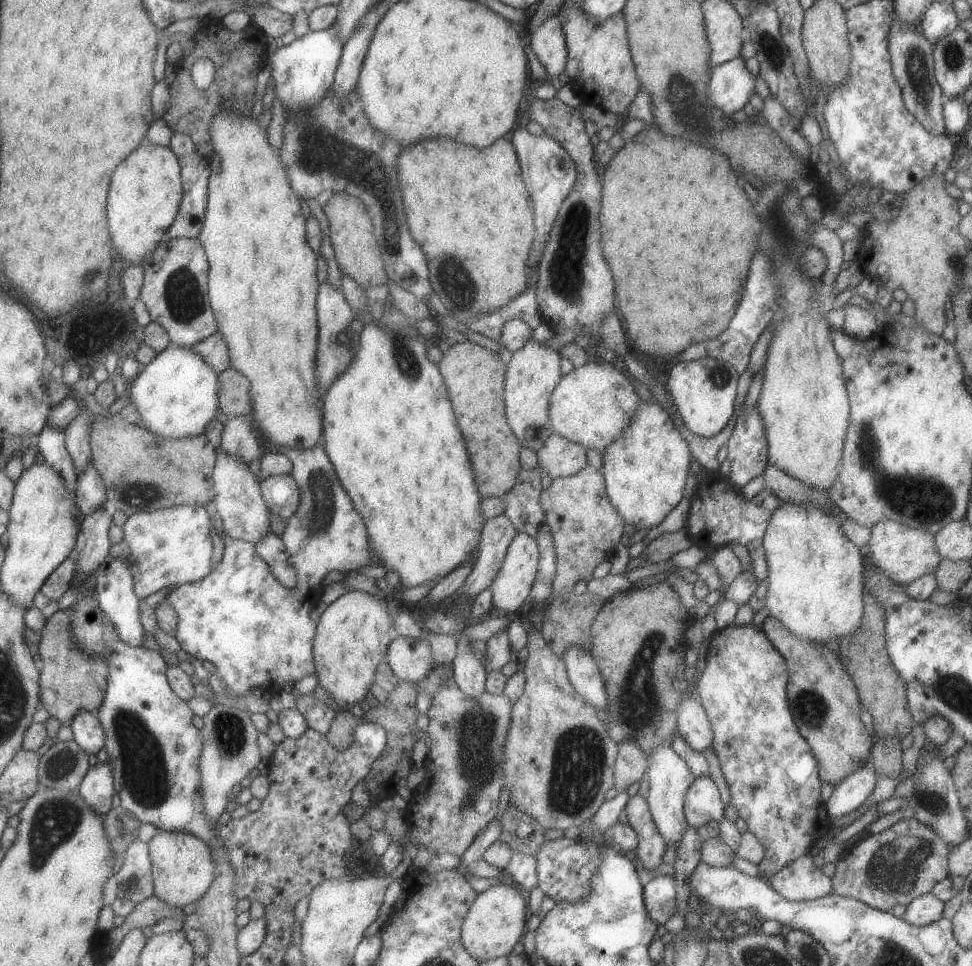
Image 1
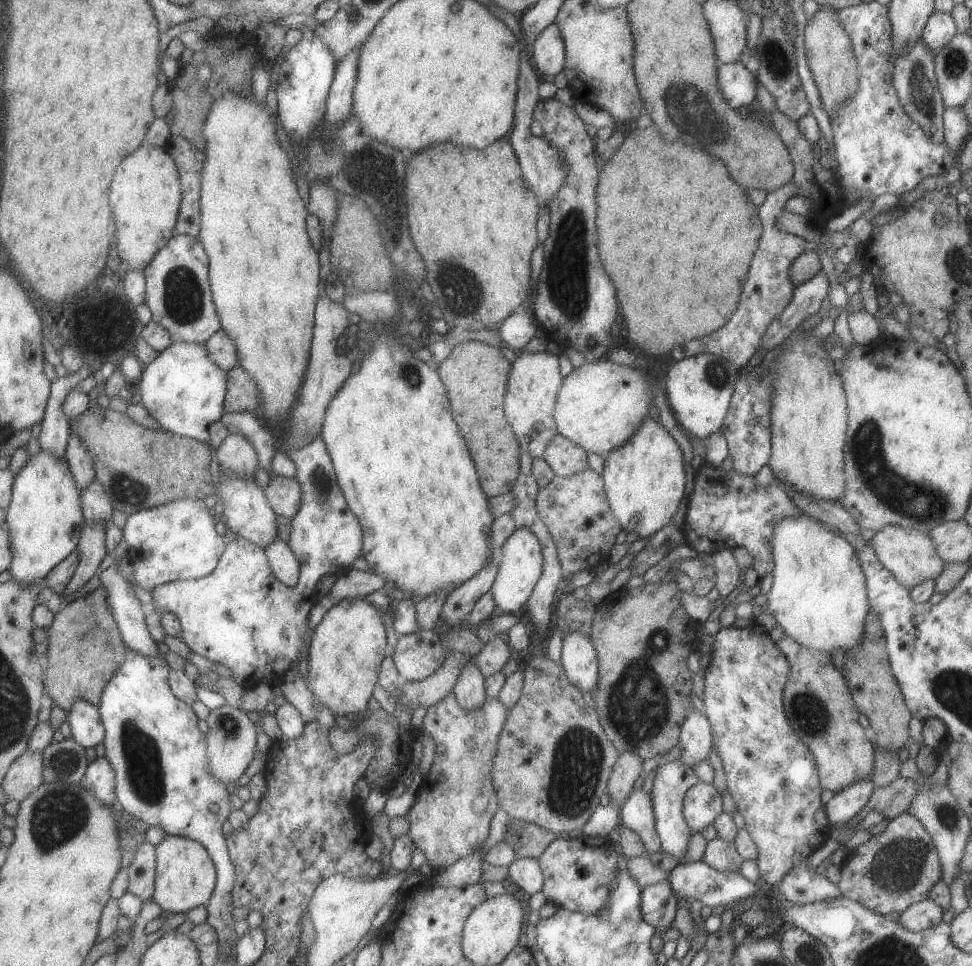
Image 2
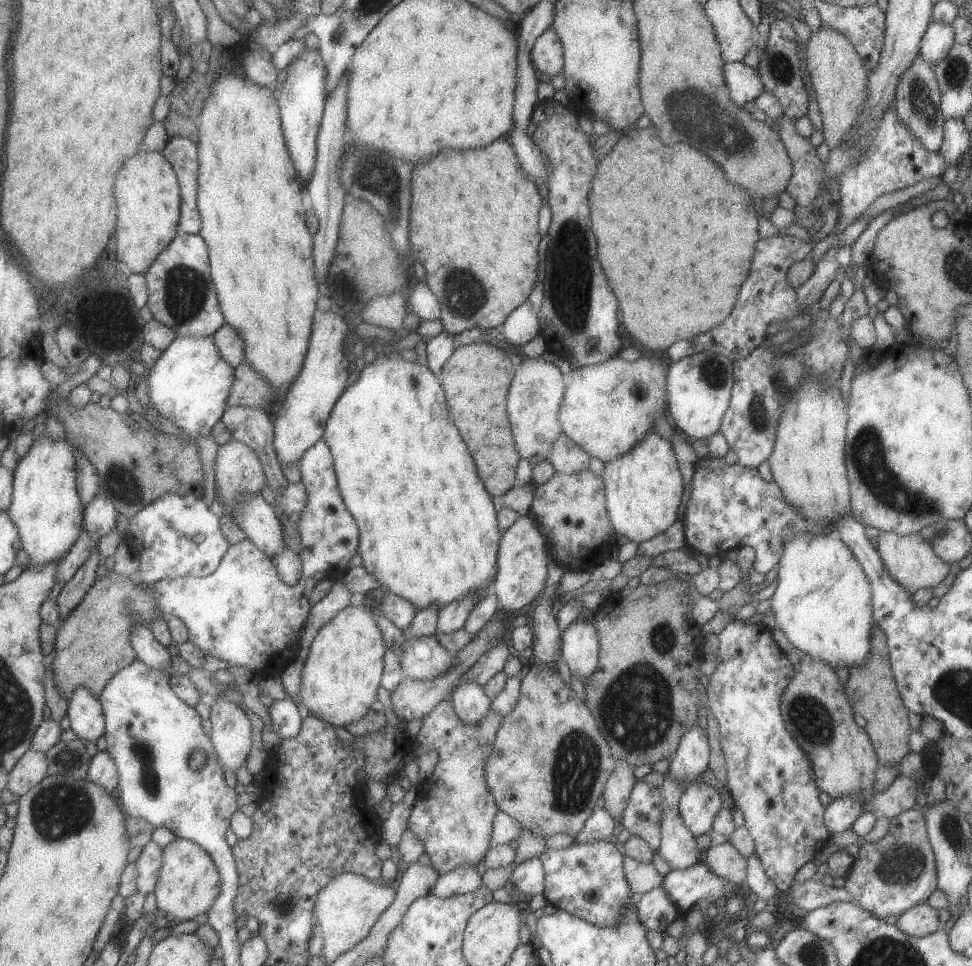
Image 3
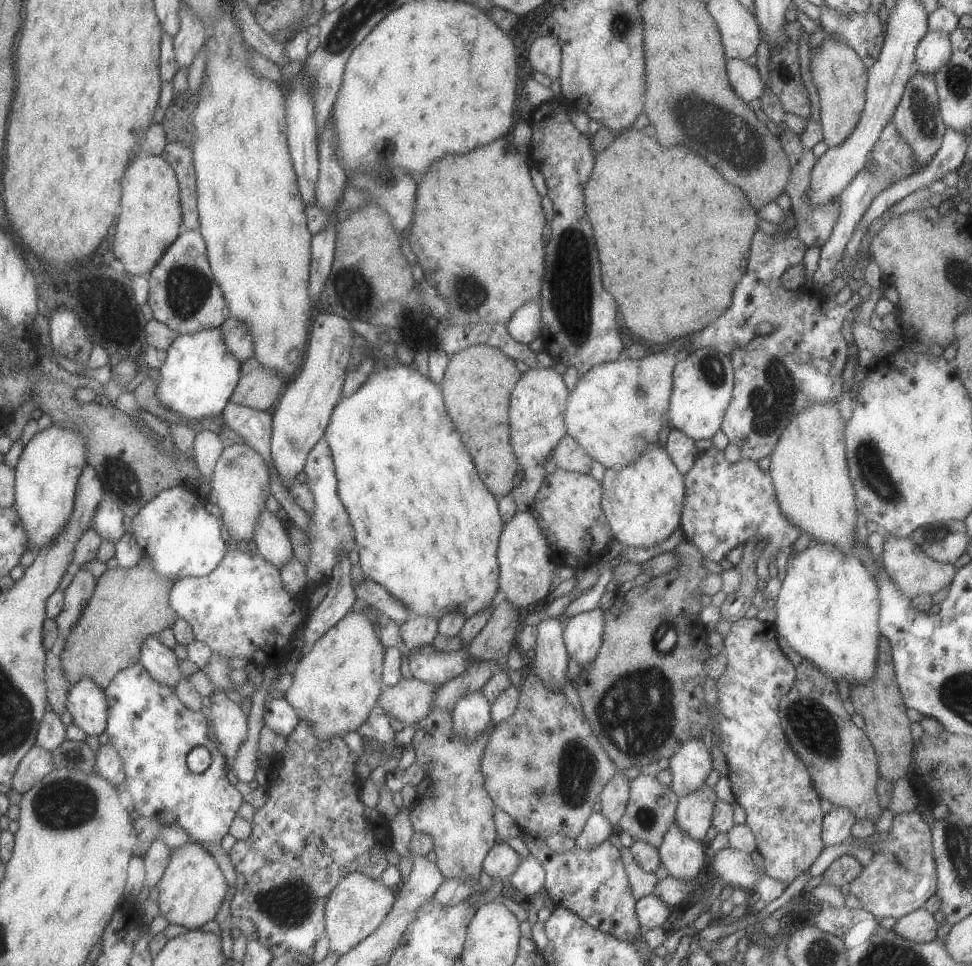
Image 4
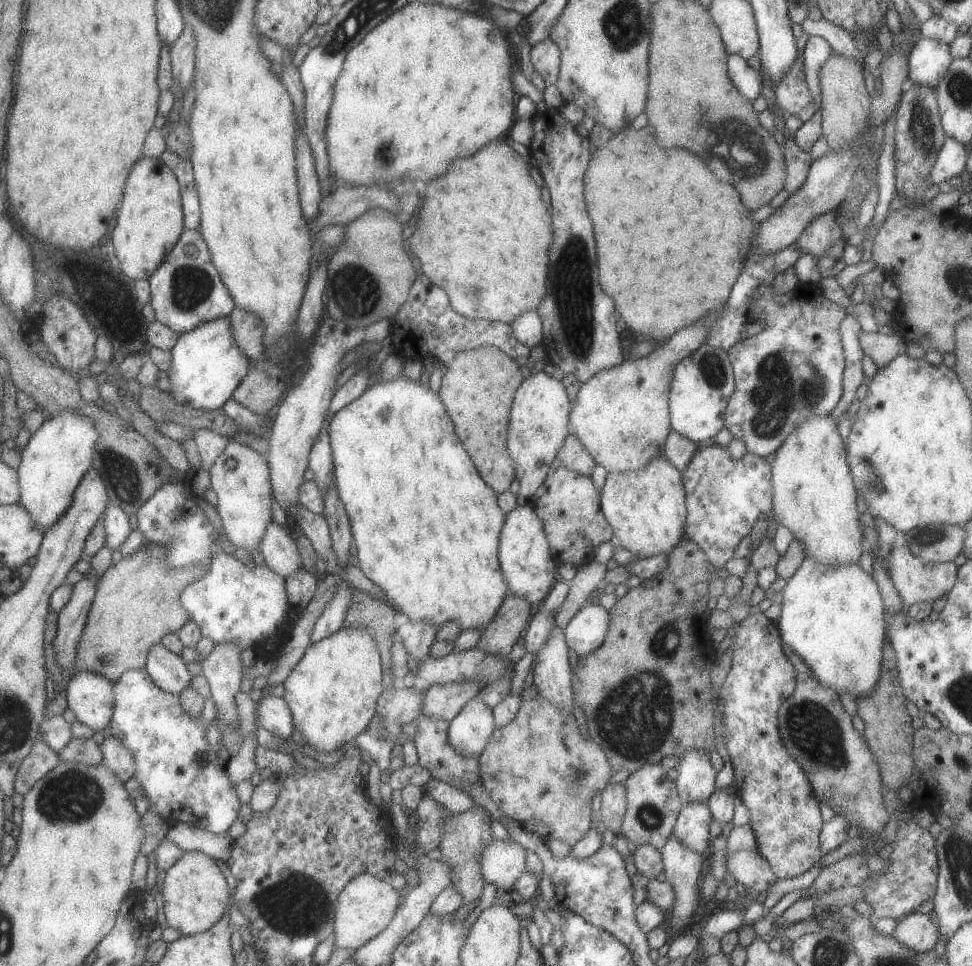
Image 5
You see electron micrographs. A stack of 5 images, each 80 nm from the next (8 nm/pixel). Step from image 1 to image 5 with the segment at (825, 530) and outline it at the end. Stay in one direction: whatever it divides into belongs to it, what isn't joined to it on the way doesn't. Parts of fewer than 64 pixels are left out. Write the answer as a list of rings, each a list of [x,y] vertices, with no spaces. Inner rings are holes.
[[[805,556],[799,568],[787,578],[779,606],[780,616],[776,621],[779,638],[807,664],[807,668],[823,686],[835,692],[847,692],[861,698],[873,692],[881,670],[881,652],[885,636],[885,608],[881,594],[873,578],[863,572],[858,564],[827,566]]]

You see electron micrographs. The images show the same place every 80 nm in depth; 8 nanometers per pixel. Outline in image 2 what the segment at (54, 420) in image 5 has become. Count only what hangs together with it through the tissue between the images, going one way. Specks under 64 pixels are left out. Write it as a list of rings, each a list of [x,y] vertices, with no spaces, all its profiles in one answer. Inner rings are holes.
[[[45,450],[31,456],[13,478],[10,504],[5,509],[5,515],[9,540],[11,540],[9,542],[11,562],[7,568],[10,581],[33,584],[45,578],[53,566],[57,566],[76,549],[82,526],[86,524],[82,516],[81,504],[79,504],[79,491],[74,484],[66,460],[53,458]]]

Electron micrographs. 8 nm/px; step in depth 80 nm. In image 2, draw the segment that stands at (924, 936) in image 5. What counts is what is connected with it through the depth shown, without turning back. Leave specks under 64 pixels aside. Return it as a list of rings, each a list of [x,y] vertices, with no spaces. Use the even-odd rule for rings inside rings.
[[[929,898],[913,902],[897,918],[897,923],[910,932],[925,930],[942,922],[942,911]]]

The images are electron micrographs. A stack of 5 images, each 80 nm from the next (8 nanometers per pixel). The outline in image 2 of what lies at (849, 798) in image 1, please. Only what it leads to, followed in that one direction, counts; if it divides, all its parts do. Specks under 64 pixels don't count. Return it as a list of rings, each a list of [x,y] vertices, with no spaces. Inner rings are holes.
[[[863,778],[843,786],[824,805],[829,826],[852,824],[854,817],[865,807],[873,791],[870,778]]]

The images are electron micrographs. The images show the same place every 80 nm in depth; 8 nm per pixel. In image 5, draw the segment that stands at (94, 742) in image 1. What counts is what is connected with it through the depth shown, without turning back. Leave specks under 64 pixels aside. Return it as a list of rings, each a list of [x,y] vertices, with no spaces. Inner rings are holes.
[[[91,670],[76,672],[64,690],[67,709],[93,732],[103,730],[111,721],[113,684]]]

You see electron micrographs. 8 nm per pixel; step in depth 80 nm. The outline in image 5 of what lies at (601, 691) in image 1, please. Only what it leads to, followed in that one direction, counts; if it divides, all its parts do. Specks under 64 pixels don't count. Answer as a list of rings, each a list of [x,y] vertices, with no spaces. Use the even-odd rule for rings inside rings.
[[[599,604],[584,606],[563,628],[567,648],[577,655],[591,654],[602,643],[609,625],[609,616]]]

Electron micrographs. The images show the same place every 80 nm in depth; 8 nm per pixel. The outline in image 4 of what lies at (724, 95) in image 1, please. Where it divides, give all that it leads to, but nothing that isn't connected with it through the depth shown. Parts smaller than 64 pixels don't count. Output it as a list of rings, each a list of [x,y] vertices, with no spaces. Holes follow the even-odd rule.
[[[727,59],[725,70],[731,90],[743,102],[761,98],[765,88],[755,66],[749,66],[742,59]]]

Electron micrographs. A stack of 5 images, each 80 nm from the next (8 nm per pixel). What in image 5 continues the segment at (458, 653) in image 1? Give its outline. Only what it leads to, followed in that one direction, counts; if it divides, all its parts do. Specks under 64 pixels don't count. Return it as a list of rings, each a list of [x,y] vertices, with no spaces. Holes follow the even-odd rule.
[[[475,696],[451,718],[447,739],[457,754],[479,757],[495,728],[492,710]]]

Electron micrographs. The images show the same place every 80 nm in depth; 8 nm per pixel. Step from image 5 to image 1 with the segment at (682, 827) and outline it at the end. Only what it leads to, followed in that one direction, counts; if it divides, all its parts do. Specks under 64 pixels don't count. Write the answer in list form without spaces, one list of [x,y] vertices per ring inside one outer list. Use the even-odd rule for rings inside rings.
[[[697,776],[689,784],[684,797],[684,818],[688,826],[697,829],[709,820],[724,818],[719,790],[710,776]]]

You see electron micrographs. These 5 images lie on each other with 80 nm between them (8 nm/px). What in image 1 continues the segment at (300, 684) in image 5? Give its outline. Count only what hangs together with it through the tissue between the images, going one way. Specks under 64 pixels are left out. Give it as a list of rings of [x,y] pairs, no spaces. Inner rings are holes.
[[[350,591],[326,606],[316,623],[313,640],[313,662],[317,684],[335,698],[340,710],[364,707],[365,694],[374,684],[375,668],[386,659],[390,644],[389,628],[393,626],[396,602],[362,591]]]

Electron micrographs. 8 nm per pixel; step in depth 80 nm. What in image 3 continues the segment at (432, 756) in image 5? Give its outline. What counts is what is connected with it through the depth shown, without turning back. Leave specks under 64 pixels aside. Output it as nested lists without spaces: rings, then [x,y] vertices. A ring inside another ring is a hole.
[[[449,698],[441,700],[429,714],[423,716],[415,740],[419,742],[420,750],[437,750],[437,763],[429,776],[434,788],[421,790],[419,800],[415,800],[411,808],[407,828],[423,844],[423,850],[429,857],[430,866],[435,870],[437,876],[441,876],[449,870],[455,870],[457,866],[463,866],[463,864],[476,866],[490,850],[489,838],[491,838],[493,820],[498,809],[490,790],[487,789],[485,762],[491,754],[495,734],[497,734],[501,722],[503,722],[503,718],[499,716],[499,712],[493,712],[493,708],[489,708],[477,724],[463,724],[453,710],[453,702]]]

